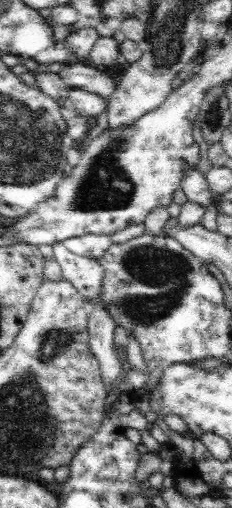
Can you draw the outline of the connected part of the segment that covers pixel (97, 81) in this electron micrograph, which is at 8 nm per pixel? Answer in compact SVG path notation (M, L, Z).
M64 64L58 75L71 89L83 89L98 94L107 101L117 86L107 73L99 71L91 64Z

